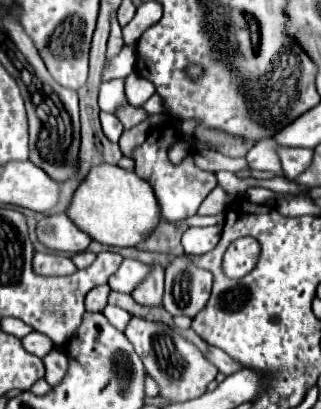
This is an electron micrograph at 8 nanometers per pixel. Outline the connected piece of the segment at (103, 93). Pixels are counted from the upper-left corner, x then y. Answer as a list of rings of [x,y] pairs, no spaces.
[[[112,79],[112,81],[106,81],[106,83],[100,85],[98,103],[100,103],[102,111],[116,113],[116,107],[126,101],[126,95],[124,95],[122,87],[124,87],[124,79]]]

